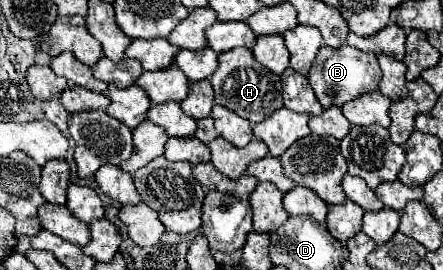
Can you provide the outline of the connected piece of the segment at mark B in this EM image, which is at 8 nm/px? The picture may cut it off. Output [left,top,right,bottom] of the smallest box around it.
[309,46,381,110]

